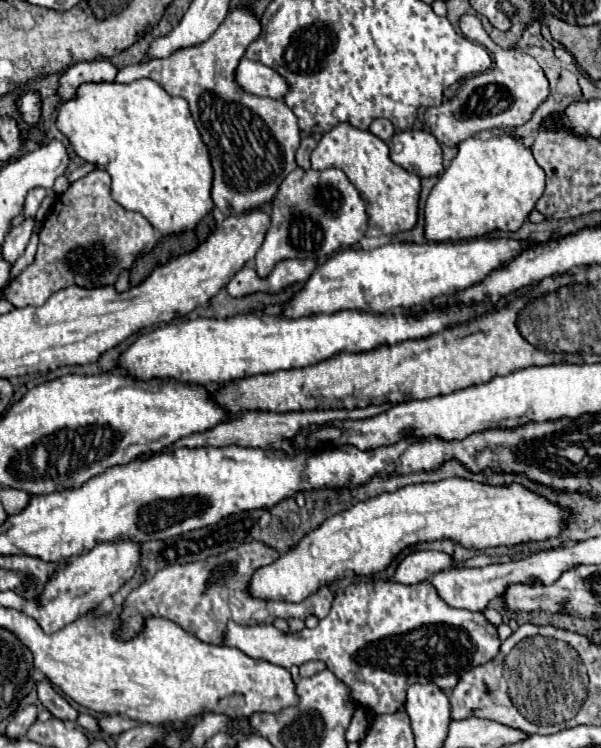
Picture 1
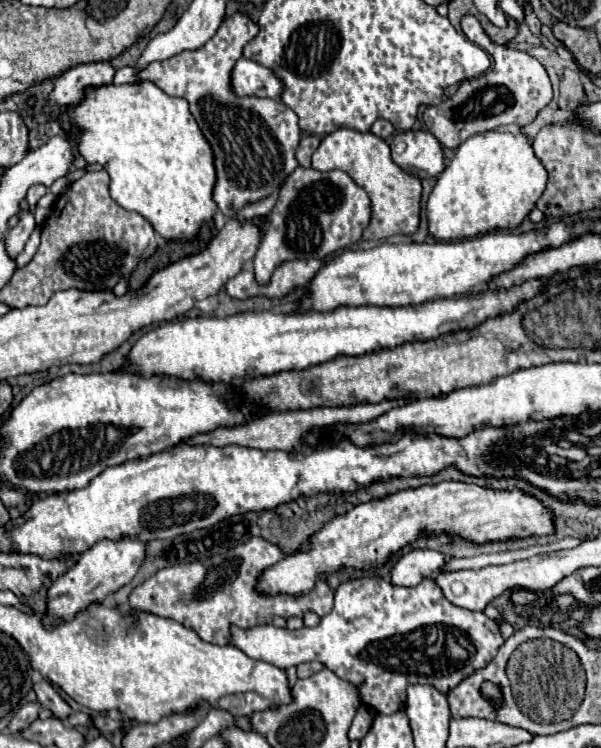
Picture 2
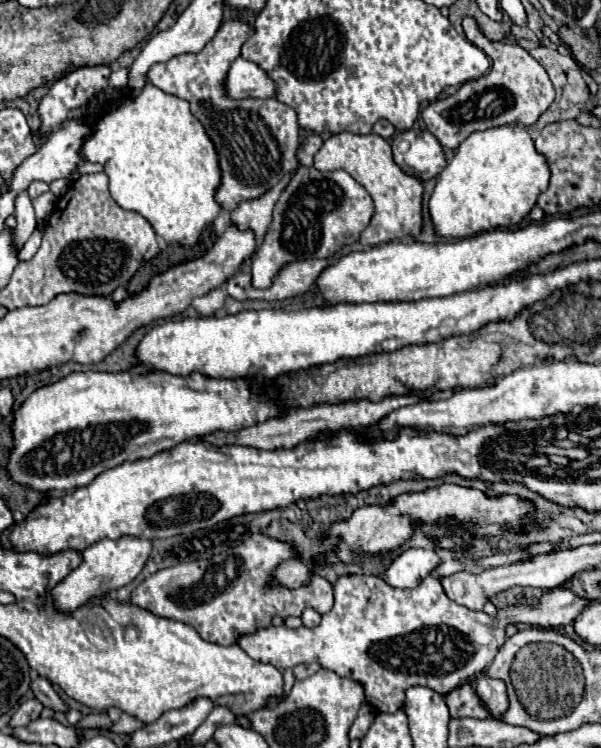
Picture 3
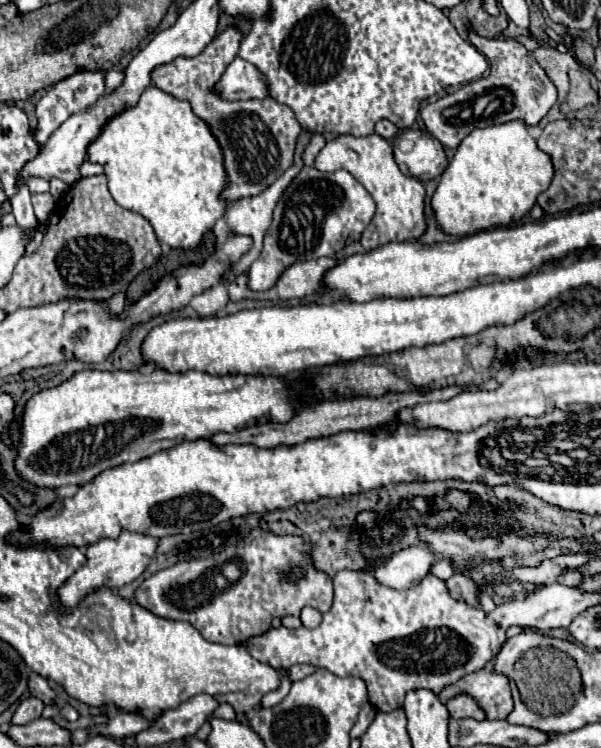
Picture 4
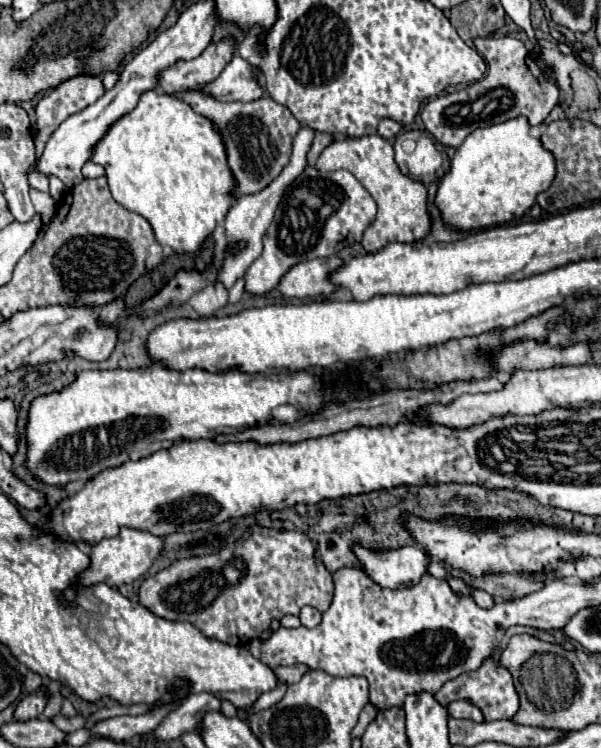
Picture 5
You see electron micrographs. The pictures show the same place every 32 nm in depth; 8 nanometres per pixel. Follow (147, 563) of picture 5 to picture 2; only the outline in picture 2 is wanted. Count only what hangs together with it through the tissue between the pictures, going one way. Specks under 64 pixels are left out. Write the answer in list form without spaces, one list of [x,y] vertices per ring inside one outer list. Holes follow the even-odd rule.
[[[122,538],[116,542],[100,540],[98,544],[82,552],[76,560],[76,566],[72,566],[66,574],[54,580],[54,584],[48,588],[48,616],[44,618],[44,624],[50,628],[56,622],[72,620],[80,610],[88,608],[92,602],[102,602],[108,594],[126,586],[140,570],[146,558],[146,548],[148,544],[142,540]]]

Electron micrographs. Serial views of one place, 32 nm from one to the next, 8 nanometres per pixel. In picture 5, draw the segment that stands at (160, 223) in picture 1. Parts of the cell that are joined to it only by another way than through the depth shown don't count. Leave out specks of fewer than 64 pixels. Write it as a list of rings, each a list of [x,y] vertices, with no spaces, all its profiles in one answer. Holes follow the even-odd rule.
[[[160,90],[144,92],[138,106],[110,126],[106,136],[96,144],[92,162],[106,168],[114,200],[126,210],[144,216],[154,230],[156,242],[170,246],[176,254],[196,252],[236,202],[236,180],[228,168],[224,140],[220,140],[216,124],[196,114],[184,100],[172,94],[160,94]]]

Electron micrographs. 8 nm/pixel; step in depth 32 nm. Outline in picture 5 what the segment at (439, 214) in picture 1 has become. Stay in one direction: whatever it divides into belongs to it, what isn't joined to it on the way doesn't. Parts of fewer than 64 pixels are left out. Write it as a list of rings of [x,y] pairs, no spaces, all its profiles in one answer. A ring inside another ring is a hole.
[[[518,116],[502,124],[476,128],[456,148],[450,172],[442,178],[436,194],[436,206],[452,230],[488,228],[520,218],[536,202],[536,196],[550,188],[556,176],[554,156],[540,144],[540,138],[532,136],[530,128],[528,118]]]

